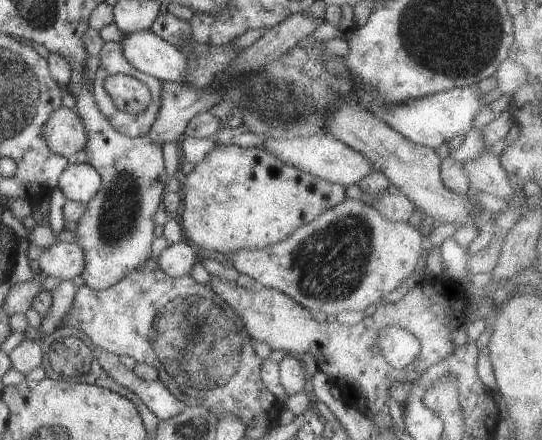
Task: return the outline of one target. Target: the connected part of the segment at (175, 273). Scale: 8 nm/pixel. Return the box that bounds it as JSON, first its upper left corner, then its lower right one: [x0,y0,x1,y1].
[158,239,197,278]

